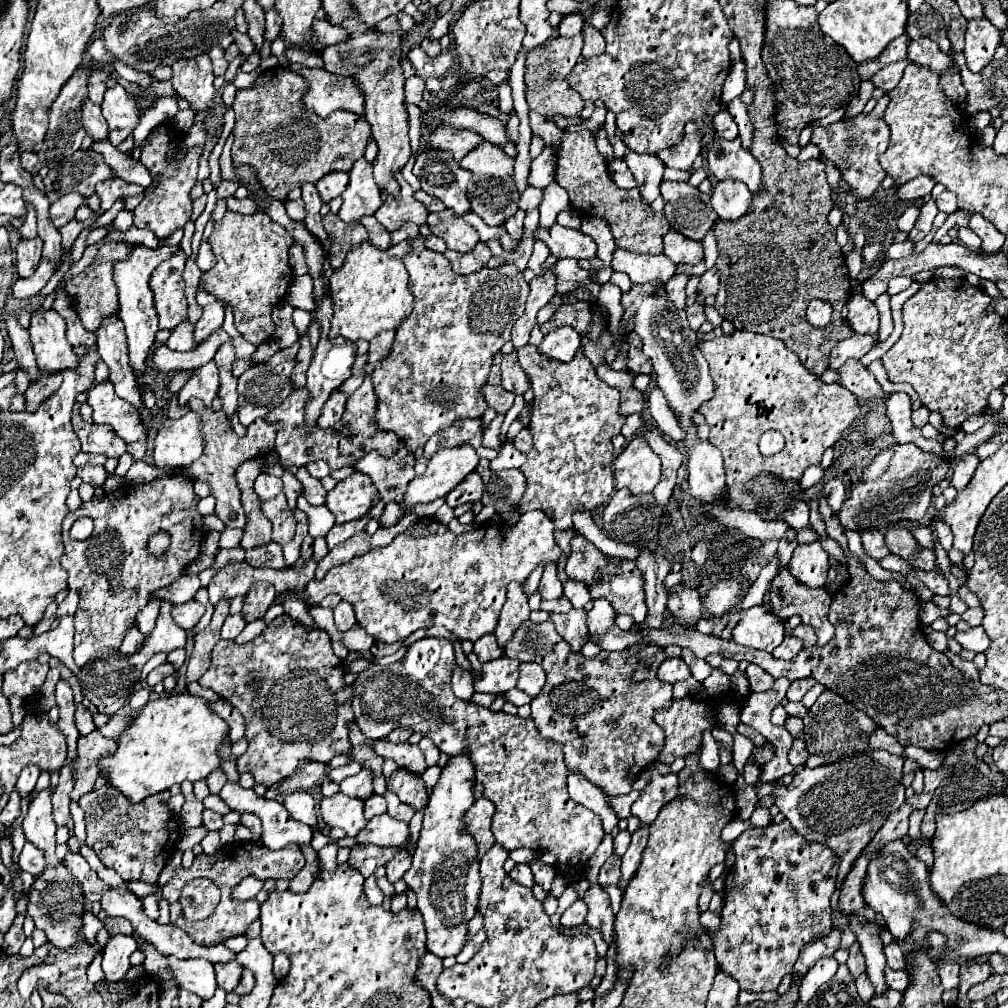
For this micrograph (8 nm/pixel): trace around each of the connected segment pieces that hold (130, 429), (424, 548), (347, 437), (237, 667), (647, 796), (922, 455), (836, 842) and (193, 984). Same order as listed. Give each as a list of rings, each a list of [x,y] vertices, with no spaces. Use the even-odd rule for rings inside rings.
[[[110,380],[94,384],[88,392],[88,404],[94,410],[96,424],[110,424],[126,442],[128,454],[140,460],[146,454],[146,430],[140,424],[140,414],[134,406],[114,394]]]
[[[524,512],[520,516],[520,522],[514,526],[488,522],[460,536],[454,536],[444,524],[440,524],[434,518],[420,518],[406,532],[398,534],[388,546],[376,548],[364,556],[352,558],[350,562],[338,568],[332,568],[324,576],[324,580],[318,582],[314,578],[312,582],[308,582],[304,590],[288,590],[288,594],[298,596],[306,604],[320,604],[322,596],[330,592],[340,594],[344,602],[354,606],[358,624],[376,642],[394,644],[404,640],[412,632],[420,628],[430,628],[430,626],[444,626],[456,638],[476,642],[484,634],[494,632],[496,618],[506,602],[508,584],[524,582],[538,564],[558,562],[560,556],[562,556],[562,550],[554,540],[554,524],[544,512]]]
[[[370,376],[364,378],[362,386],[348,398],[344,414],[341,420],[328,430],[314,428],[310,434],[304,432],[304,402],[308,400],[308,390],[300,388],[296,390],[290,398],[286,398],[280,406],[276,406],[272,412],[266,414],[268,422],[282,420],[284,426],[278,430],[276,436],[276,452],[280,456],[280,464],[284,468],[298,468],[304,466],[306,462],[316,462],[316,460],[326,460],[330,470],[338,470],[344,466],[352,466],[360,456],[368,454],[370,450],[378,450],[384,458],[392,456],[398,452],[398,438],[392,432],[382,432],[374,424],[374,408],[376,408],[376,398],[374,398],[374,388]]]
[[[288,614],[272,620],[260,636],[248,644],[236,644],[232,640],[220,640],[212,650],[212,662],[206,674],[198,680],[200,686],[224,696],[246,720],[248,750],[236,760],[240,772],[250,772],[256,784],[270,786],[296,772],[302,760],[330,764],[338,754],[350,752],[350,726],[352,714],[352,686],[344,682],[346,664],[332,652],[330,636],[326,630],[310,630]]]
[[[650,766],[650,772],[652,772],[652,778],[650,778],[648,786],[642,790],[640,798],[632,804],[632,814],[636,818],[640,818],[642,824],[650,824],[658,816],[660,808],[664,804],[668,804],[670,800],[674,800],[678,794],[678,776],[676,774],[662,776],[652,766]]]
[[[894,444],[864,470],[862,484],[850,492],[840,508],[840,524],[862,532],[866,528],[884,530],[900,520],[920,520],[932,502],[932,486],[946,478],[948,468],[950,462],[944,456],[928,454],[912,444]]]
[[[868,750],[836,764],[826,764],[816,770],[802,770],[794,774],[790,784],[774,782],[774,804],[792,824],[792,828],[808,838],[828,846],[840,860],[836,878],[836,892],[850,872],[854,860],[874,838],[888,814],[896,812],[904,802],[904,786],[900,784],[904,758],[888,754],[886,750]]]
[[[166,956],[166,962],[180,990],[188,990],[198,994],[202,1000],[208,1000],[218,988],[214,978],[214,964],[208,960],[180,960]]]

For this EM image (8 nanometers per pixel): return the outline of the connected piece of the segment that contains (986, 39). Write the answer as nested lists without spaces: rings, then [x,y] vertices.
[[[986,18],[968,22],[964,56],[968,68],[974,74],[994,60],[994,52],[998,46],[1000,46],[1000,32]]]

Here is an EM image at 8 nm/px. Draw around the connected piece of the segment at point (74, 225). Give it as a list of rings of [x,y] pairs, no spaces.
[[[94,213],[94,216],[92,216],[92,220],[90,220],[88,224],[80,224],[80,222],[72,220],[72,222],[68,222],[68,224],[62,226],[62,228],[60,228],[60,234],[62,234],[62,242],[64,242],[64,250],[70,250],[76,238],[78,238],[80,230],[83,230],[84,228],[91,226],[99,216],[100,214]]]

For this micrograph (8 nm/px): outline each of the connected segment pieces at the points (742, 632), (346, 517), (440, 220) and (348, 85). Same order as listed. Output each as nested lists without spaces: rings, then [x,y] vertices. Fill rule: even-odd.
[[[754,606],[740,616],[732,630],[732,640],[748,648],[772,652],[784,640],[784,624],[766,608]]]
[[[354,472],[326,494],[326,506],[336,516],[336,524],[344,524],[362,518],[368,512],[374,494],[376,488],[370,478],[362,472]]]
[[[452,210],[428,214],[428,226],[432,234],[442,238],[450,250],[470,252],[478,242],[478,234],[472,226],[468,226],[460,216],[452,214]]]
[[[288,64],[286,68],[308,80],[308,90],[302,96],[302,106],[306,110],[312,110],[320,118],[328,118],[334,110],[364,114],[364,100],[352,78],[302,64]]]

